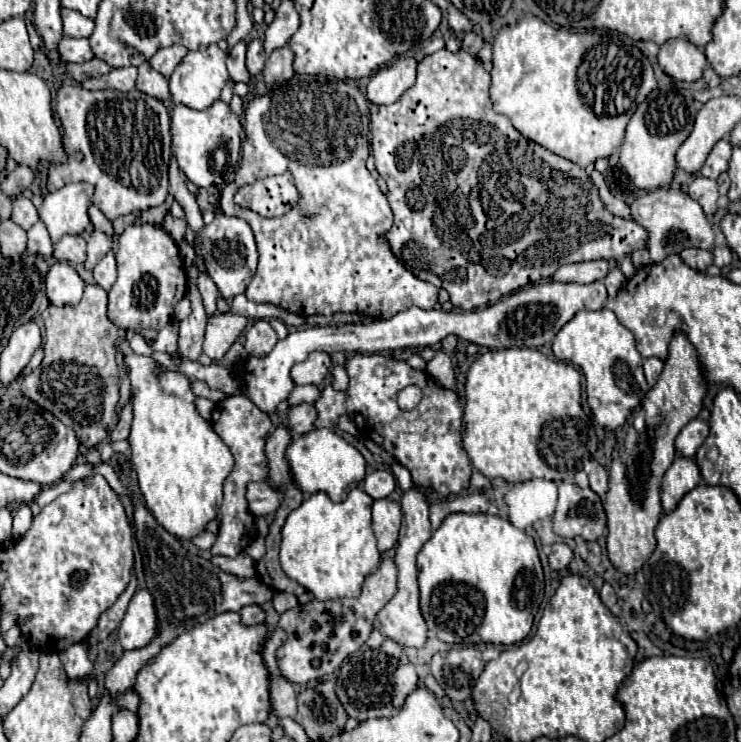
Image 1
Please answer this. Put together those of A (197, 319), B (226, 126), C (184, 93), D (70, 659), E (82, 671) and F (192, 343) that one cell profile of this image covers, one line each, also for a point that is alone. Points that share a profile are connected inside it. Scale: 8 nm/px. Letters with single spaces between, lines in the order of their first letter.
A F
B
C
D E

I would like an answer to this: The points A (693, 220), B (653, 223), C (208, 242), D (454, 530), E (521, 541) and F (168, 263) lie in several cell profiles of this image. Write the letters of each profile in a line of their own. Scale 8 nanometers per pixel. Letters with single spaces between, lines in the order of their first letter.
A B
C
D E
F

